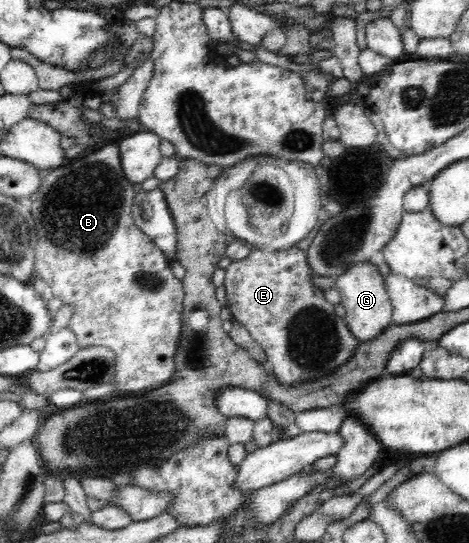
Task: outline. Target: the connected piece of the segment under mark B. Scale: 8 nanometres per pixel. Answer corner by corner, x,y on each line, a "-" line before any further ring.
117,144
105,145
69,160
67,167
50,170
30,207
38,237
34,276
42,278
62,303
74,305
68,328
77,336
79,349
103,346
115,351
114,397
153,390
173,379
184,302
182,281
173,275
165,254
135,225
132,205
136,193
133,183
127,181
120,157

